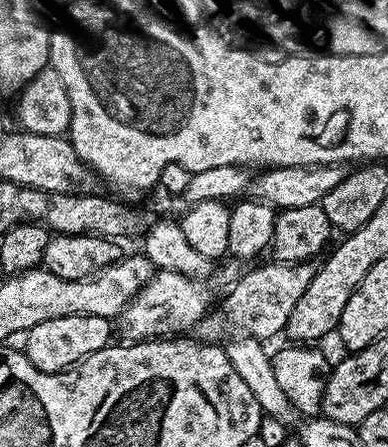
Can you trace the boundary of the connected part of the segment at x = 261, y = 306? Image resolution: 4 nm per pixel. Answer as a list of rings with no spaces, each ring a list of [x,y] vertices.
[[[270,263],[271,265],[259,265],[256,269],[251,269],[231,290],[227,293],[227,298],[223,301],[223,317],[235,329],[240,329],[240,334],[253,337],[256,341],[264,343],[270,342],[270,337],[275,337],[284,332],[287,328],[287,320],[297,307],[297,299],[305,295],[305,287],[315,278],[316,266],[311,263],[301,265],[281,265]]]

